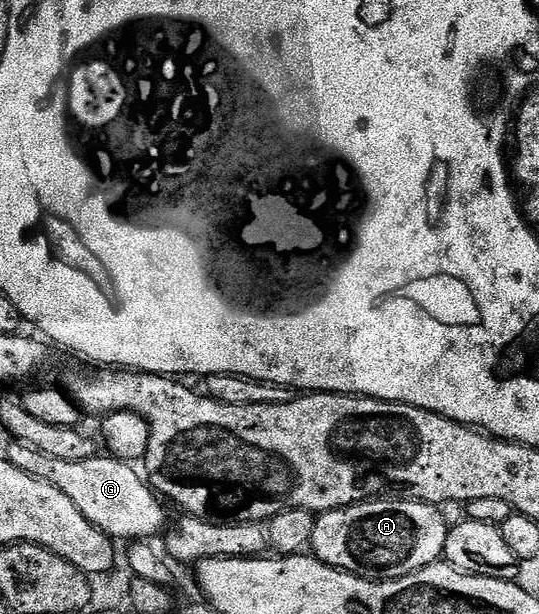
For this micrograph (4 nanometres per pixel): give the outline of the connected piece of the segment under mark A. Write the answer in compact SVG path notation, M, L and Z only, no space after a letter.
M375 497L351 507L339 507L337 511L324 511L315 518L310 547L314 558L338 571L359 575L362 579L385 581L399 579L416 573L443 558L446 550L448 522L439 508L432 503L420 503L397 497Z

